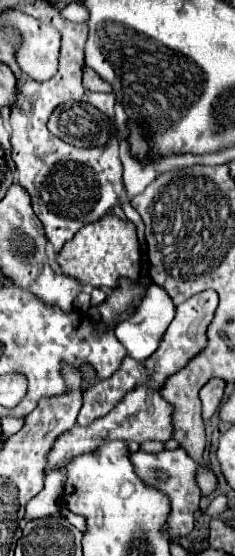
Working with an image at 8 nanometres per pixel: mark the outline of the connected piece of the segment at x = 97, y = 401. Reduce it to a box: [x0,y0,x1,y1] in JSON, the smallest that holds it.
[77,357,151,425]

